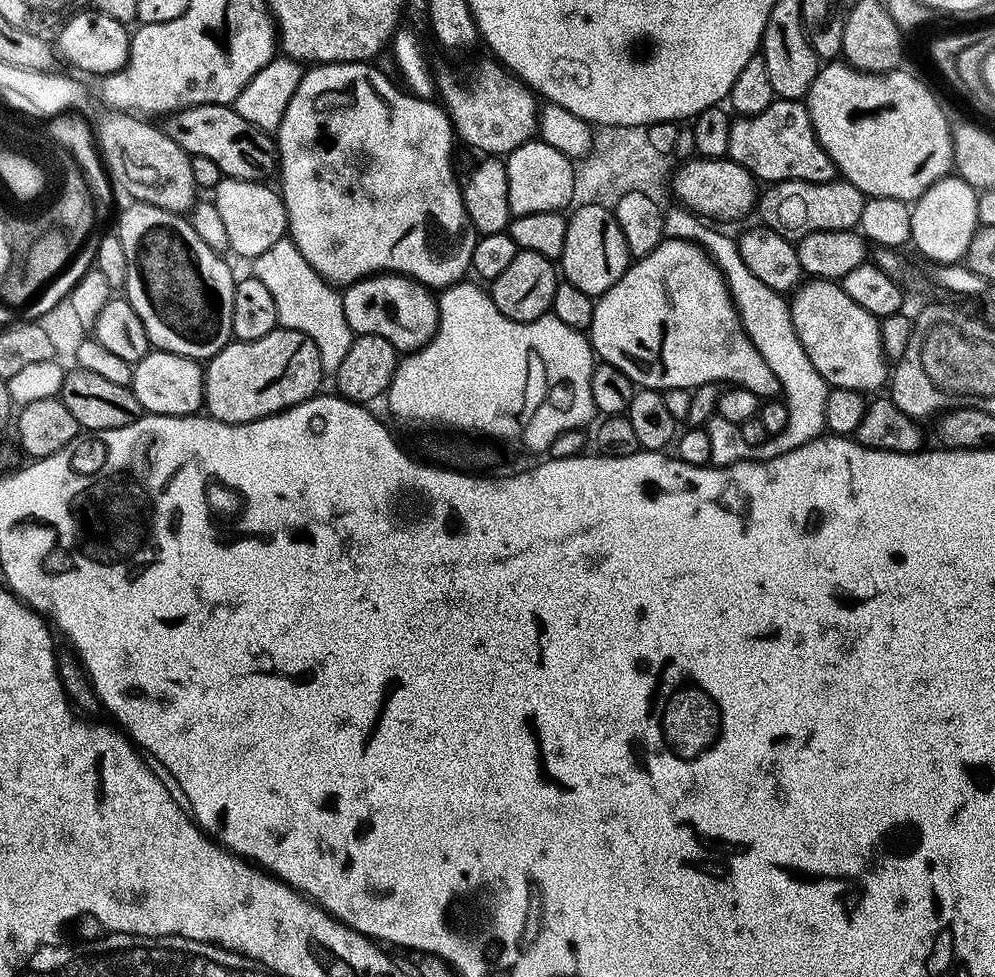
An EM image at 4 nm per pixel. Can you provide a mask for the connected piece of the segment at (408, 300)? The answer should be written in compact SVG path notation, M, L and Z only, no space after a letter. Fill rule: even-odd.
M356 61L354 63L317 64L305 71L299 82L298 90L294 90L294 98L290 98L290 106L286 106L286 110L282 114L280 127L274 133L278 157L278 177L280 176L278 191L280 197L283 198L288 215L287 235L302 254L302 258L306 258L306 262L310 262L313 270L333 286L353 283L342 292L346 322L352 328L353 333L381 335L382 338L386 338L387 342L393 344L397 353L407 354L417 352L419 348L430 343L440 321L437 297L431 296L428 288L443 290L452 284L461 283L467 277L464 275L469 275L478 233L472 229L472 223L466 214L462 184L459 179L456 181L456 172L452 169L454 133L447 111L435 99L414 96L411 92L401 90L399 87L396 89L386 73L379 72L378 69L372 67L376 66L367 61ZM311 164L316 164L316 172L304 172Z

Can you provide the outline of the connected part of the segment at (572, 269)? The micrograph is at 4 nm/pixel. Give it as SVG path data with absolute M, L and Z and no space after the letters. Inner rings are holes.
M582 205L573 207L571 212L567 217L566 243L562 246L558 268L570 286L578 286L582 294L599 298L603 292L610 290L610 286L614 286L614 282L618 282L618 278L622 278L622 274L628 269L630 255L626 238L623 237L613 209L600 205Z

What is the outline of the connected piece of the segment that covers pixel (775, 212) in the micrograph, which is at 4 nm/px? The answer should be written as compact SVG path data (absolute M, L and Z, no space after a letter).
M843 178L826 182L777 180L765 188L768 189L765 192L763 189L758 196L759 223L793 242L815 232L853 231L862 218L862 206L866 199L864 192L858 190L858 186Z

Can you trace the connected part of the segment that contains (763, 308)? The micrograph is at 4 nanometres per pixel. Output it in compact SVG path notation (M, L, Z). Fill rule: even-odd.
M724 236L721 240L703 241L702 247L724 275L742 326L750 342L754 342L754 350L758 350L758 354L766 358L766 366L774 370L774 378L778 378L780 383L782 399L790 410L790 422L786 422L782 434L769 436L766 442L762 442L762 446L747 449L747 459L766 462L770 458L782 458L782 454L790 454L790 450L798 450L798 446L806 446L806 442L825 435L826 398L830 385L824 381L822 374L818 374L818 370L814 370L814 362L810 362L806 350L802 350L802 342L798 342L789 301L781 293L770 290L766 282L758 282L758 278L750 274L746 262L742 262L736 240Z

